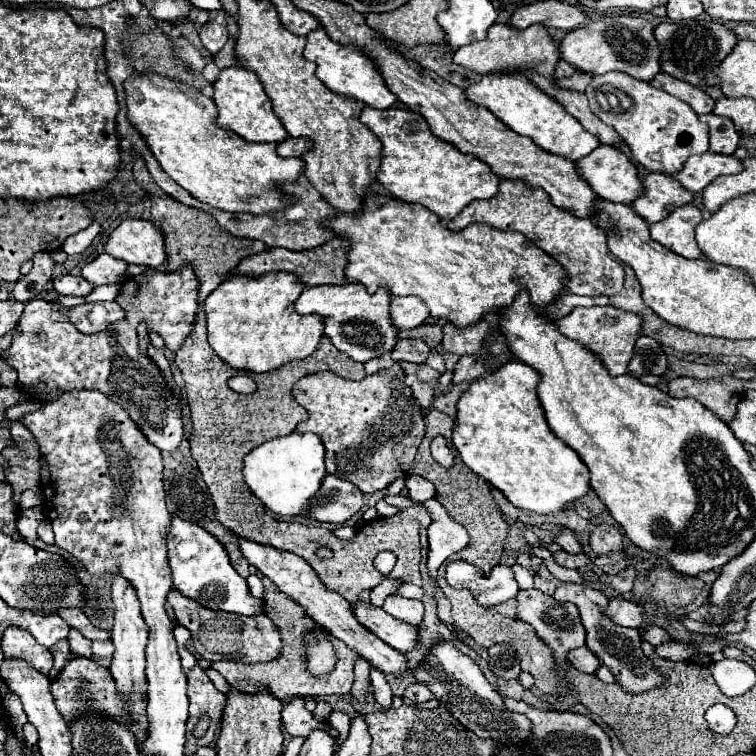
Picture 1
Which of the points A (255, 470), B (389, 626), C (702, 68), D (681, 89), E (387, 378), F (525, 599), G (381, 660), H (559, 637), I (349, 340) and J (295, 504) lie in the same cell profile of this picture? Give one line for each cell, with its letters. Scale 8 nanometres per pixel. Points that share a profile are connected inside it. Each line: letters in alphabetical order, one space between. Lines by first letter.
A J
B
C
D
E
F H
G
I

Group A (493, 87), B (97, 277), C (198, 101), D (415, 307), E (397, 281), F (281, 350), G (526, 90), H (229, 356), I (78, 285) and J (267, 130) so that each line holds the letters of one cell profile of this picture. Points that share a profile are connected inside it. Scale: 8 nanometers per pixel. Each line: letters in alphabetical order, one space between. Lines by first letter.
A G
B
C
D
E
F H
I
J

